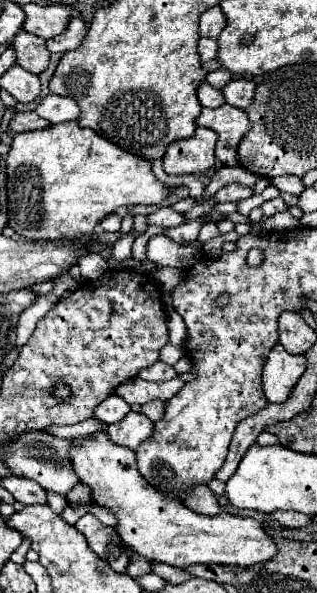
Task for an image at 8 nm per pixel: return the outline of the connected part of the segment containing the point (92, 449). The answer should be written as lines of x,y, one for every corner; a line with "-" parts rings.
104,429
88,437
78,437
70,449
70,461
80,483
88,485
92,503
108,509
116,517
116,531
122,545
146,559
180,569
198,563
248,567
276,553
276,545
260,521
230,513
206,517
190,511
174,493
162,493
148,485
136,469
134,451
114,445

